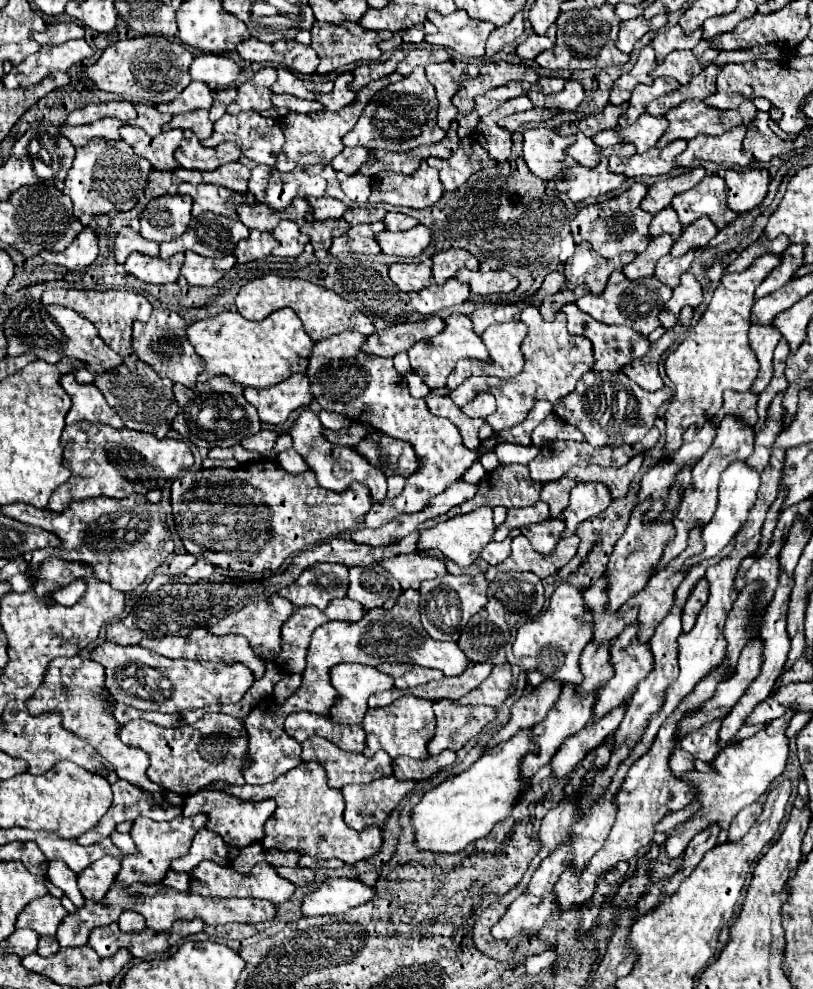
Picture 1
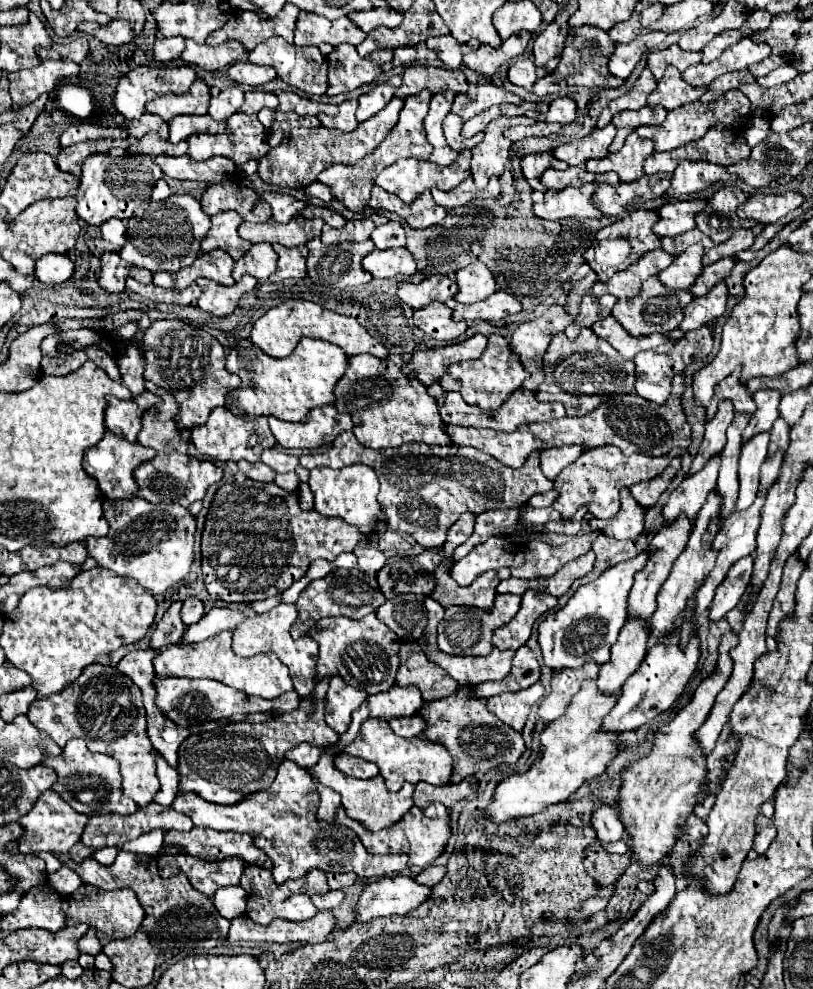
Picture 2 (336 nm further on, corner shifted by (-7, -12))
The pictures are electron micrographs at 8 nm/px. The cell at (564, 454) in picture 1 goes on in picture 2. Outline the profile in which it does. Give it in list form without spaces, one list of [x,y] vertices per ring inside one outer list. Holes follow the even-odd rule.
[[[613,444],[585,450],[573,464],[569,464],[559,474],[559,480],[555,480],[555,490],[559,490],[559,498],[555,500],[553,508],[565,518],[571,518],[579,506],[587,506],[587,510],[595,518],[611,518],[619,510],[621,488],[659,476],[669,466],[673,456],[675,456],[673,452],[659,458],[645,456],[645,454],[623,456],[623,452]]]

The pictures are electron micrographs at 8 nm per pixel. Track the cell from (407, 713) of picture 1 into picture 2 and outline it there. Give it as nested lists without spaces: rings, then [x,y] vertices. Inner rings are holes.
[[[371,718],[361,724],[359,734],[351,744],[347,744],[343,750],[347,756],[357,756],[363,760],[371,760],[377,764],[379,774],[385,778],[385,784],[391,792],[399,792],[405,782],[417,784],[427,782],[433,786],[445,786],[451,782],[453,772],[453,760],[449,752],[441,744],[427,744],[427,740],[419,738],[399,738],[391,732],[389,722],[383,718]]]

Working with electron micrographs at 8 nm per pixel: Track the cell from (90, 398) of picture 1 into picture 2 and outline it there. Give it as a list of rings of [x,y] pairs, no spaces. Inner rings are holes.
[[[105,432],[105,438],[97,446],[85,450],[83,468],[87,474],[99,480],[99,488],[105,494],[105,498],[123,500],[139,492],[139,486],[135,484],[135,478],[133,478],[135,468],[147,460],[153,460],[155,456],[157,456],[157,450],[145,448],[141,444],[127,444],[127,440],[119,440],[119,436],[111,436],[111,432]]]

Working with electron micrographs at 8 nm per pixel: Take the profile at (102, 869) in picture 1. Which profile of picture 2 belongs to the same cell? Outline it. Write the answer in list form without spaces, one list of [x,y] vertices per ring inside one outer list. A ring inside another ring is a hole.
[[[81,884],[71,896],[69,896],[69,910],[67,910],[67,926],[75,926],[85,922],[87,926],[95,928],[95,934],[101,944],[107,944],[117,938],[129,938],[133,936],[141,922],[143,922],[143,908],[135,896],[133,890],[121,888],[121,890],[101,890],[91,884]]]

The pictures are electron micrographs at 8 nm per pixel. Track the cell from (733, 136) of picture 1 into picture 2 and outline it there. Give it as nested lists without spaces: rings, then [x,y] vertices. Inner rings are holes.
[[[683,160],[679,168],[675,168],[671,178],[671,188],[667,190],[667,196],[671,198],[685,198],[689,194],[697,194],[715,182],[725,182],[729,174],[725,168],[719,168],[719,164],[698,161]]]

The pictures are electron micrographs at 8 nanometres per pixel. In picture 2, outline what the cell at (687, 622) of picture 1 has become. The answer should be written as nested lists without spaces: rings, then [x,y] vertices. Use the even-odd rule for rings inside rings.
[[[753,556],[741,558],[739,562],[735,562],[731,566],[731,572],[727,574],[727,580],[717,588],[715,598],[711,602],[711,614],[709,614],[709,618],[713,622],[725,618],[725,614],[737,606],[737,602],[741,600],[741,596],[749,588],[751,570],[753,570]]]

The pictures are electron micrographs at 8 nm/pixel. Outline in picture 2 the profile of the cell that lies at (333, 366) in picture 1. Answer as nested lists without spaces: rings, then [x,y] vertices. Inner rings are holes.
[[[359,354],[359,356],[351,356],[349,358],[349,370],[345,372],[343,380],[339,380],[339,386],[335,386],[335,396],[337,402],[335,406],[339,408],[339,412],[345,412],[349,408],[359,410],[363,414],[363,418],[353,418],[353,432],[357,436],[357,440],[367,446],[367,448],[389,448],[389,446],[399,446],[399,444],[407,444],[407,442],[425,442],[425,444],[451,444],[451,440],[447,440],[447,434],[443,432],[443,422],[439,416],[439,408],[435,398],[431,398],[427,394],[427,388],[417,380],[411,378],[407,374],[401,372],[399,364],[391,362],[391,360],[379,360],[371,354]]]

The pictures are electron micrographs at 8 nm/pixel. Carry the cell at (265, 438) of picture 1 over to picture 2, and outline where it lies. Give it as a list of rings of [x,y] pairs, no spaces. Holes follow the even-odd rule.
[[[277,448],[263,450],[261,460],[263,460],[263,464],[271,466],[275,472],[281,472],[281,474],[283,472],[291,472],[291,468],[295,470],[295,466],[297,466],[297,458],[295,456],[289,456],[289,454],[285,454],[285,452],[277,450]]]

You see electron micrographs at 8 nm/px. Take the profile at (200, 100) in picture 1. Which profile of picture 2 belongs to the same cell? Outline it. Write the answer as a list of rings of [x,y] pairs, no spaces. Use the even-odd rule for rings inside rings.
[[[197,78],[185,94],[157,96],[145,108],[147,108],[147,112],[159,114],[165,122],[169,122],[173,116],[181,116],[181,114],[207,114],[209,86],[201,78]]]

